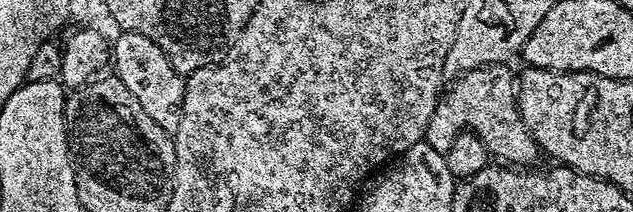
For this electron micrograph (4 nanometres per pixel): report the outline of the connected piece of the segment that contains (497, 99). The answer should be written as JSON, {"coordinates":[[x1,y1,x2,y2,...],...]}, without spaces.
{"coordinates":[[488,64,484,68,477,68,471,72,461,73,461,75,451,83,455,84,452,85,450,89,447,87,445,91,439,95,436,106,432,110,432,116,428,118,424,143,428,146,432,146,432,150,445,154,448,150,448,146,452,146,452,142,461,132,472,132,480,138,480,142,484,142,487,153,489,153,493,159,494,156,498,159,495,161,501,162,506,166,533,165,530,163,532,163,537,156,540,156,540,149,520,118,516,76,513,71,510,73,508,69,509,67,507,67,506,64]]}

